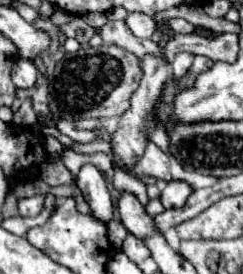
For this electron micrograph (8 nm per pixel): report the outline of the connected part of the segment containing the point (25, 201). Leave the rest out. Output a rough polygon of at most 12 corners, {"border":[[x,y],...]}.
{"border":[[46,195],[18,199],[22,217],[36,217],[44,209]]}

